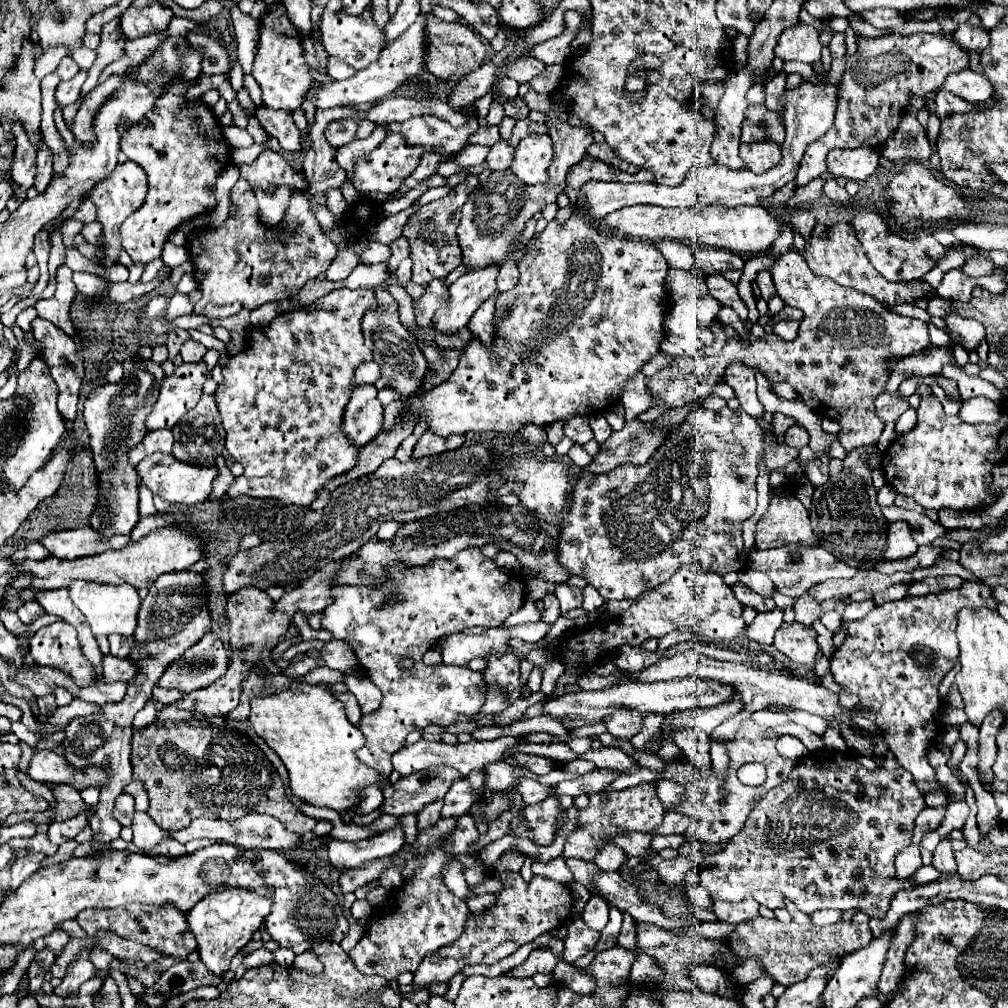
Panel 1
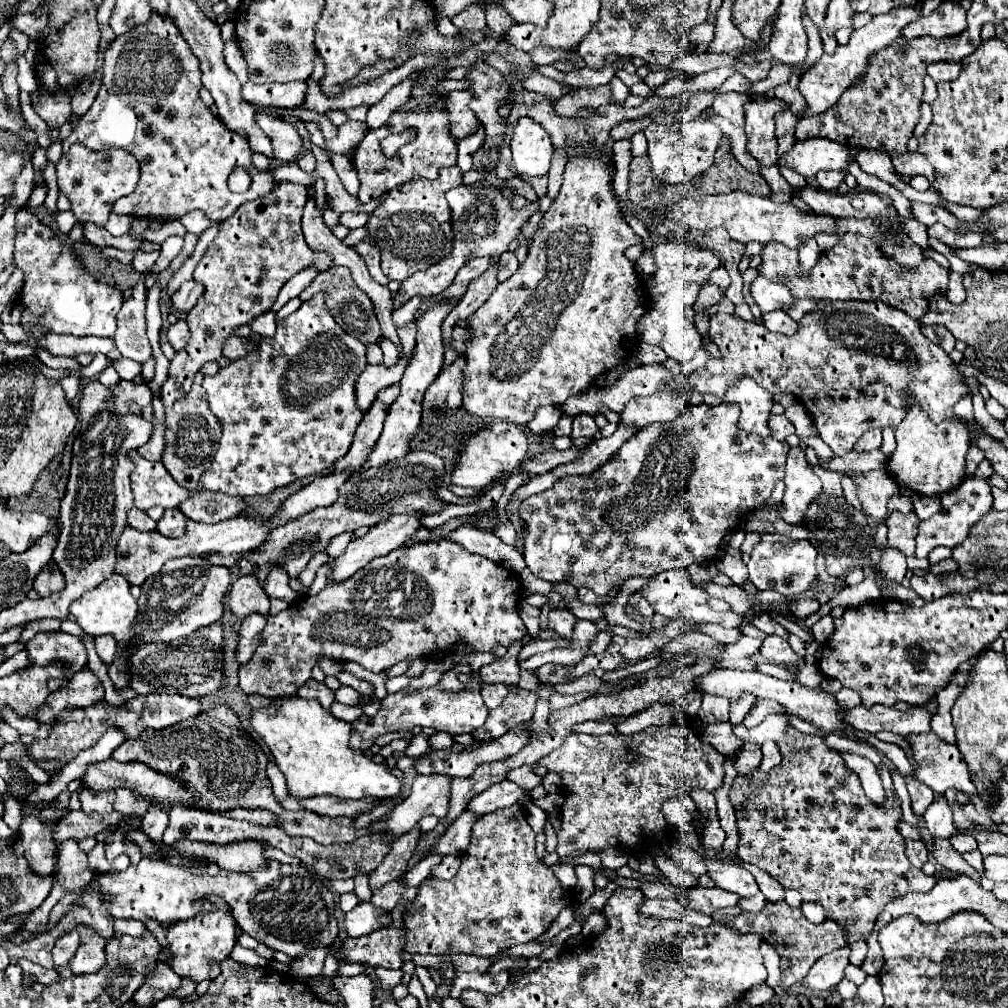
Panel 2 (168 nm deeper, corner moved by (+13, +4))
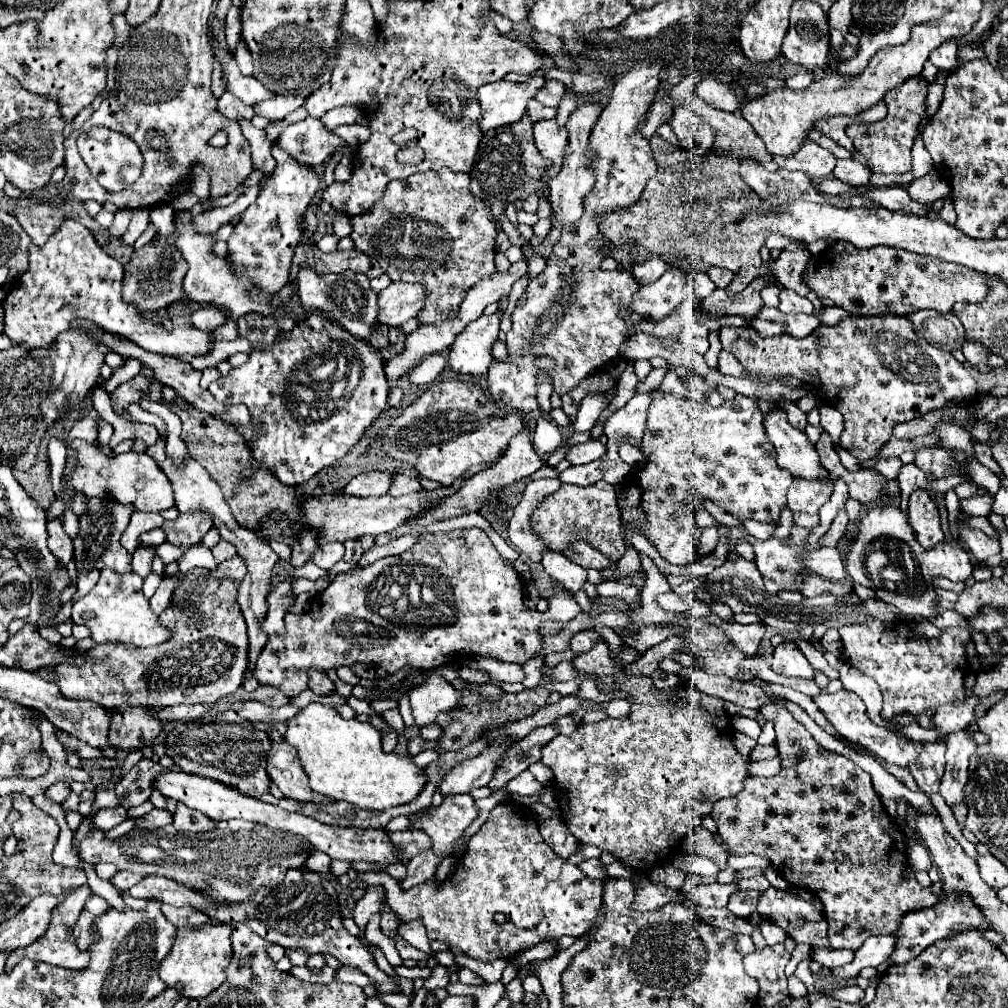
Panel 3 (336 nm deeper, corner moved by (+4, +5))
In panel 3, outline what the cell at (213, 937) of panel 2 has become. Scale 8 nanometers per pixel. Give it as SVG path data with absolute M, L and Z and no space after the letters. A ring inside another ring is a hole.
M203 925L203 929L179 929L171 953L163 959L159 975L167 987L181 985L181 995L199 999L209 995L225 981L225 967L231 961L231 927L229 925Z

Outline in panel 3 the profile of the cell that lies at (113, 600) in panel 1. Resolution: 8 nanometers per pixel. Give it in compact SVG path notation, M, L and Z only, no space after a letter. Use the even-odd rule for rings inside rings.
M101 571L97 585L79 601L73 603L73 623L85 625L95 643L123 643L131 647L155 647L171 639L171 631L151 611L149 601L141 591L143 579L137 573L115 575L115 571Z

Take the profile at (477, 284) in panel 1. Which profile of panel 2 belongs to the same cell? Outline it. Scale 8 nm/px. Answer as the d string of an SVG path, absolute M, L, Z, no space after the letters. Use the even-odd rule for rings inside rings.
M440 298L436 300L422 316L416 318L416 326L418 326L418 340L416 340L416 348L414 348L414 356L402 376L400 382L400 396L396 398L396 402L390 406L386 422L384 422L384 430L382 436L378 440L378 444L374 446L374 452L370 454L366 468L370 466L382 466L390 460L400 460L408 450L410 450L410 440L416 436L416 432L420 430L420 418L422 418L422 398L426 388L438 378L438 372L442 368L444 362L444 344L442 344L442 322L446 320L446 316L454 310L454 306L460 300L456 298Z

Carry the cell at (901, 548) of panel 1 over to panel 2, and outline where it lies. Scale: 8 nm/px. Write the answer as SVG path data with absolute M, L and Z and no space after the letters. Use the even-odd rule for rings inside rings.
M892 512L886 518L886 526L888 526L888 546L898 548L906 556L912 556L914 554L914 538L918 534L918 530L916 530L918 516L912 512L906 518L900 512Z

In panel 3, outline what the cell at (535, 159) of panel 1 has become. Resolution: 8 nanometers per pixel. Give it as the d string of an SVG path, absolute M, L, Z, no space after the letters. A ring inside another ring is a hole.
M549 119L549 121L537 121L533 125L533 131L535 131L535 145L539 153L545 159L551 159L555 169L561 169L565 147L569 143L567 127L559 125L555 119Z

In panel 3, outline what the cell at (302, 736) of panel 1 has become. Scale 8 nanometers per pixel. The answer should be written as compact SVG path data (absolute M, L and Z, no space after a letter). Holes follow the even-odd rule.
M311 703L305 709L301 709L293 719L289 719L289 729L285 739L297 747L299 759L303 763L305 773L309 775L309 785L315 793L321 793L329 799L343 799L347 803L353 803L355 807L369 809L369 811L383 811L389 807L405 805L411 803L419 797L427 783L427 775L421 767L413 763L411 755L401 757L395 751L383 751L381 745L381 733L371 725L371 723L361 723L357 719L345 721L337 709L321 705L321 703Z

